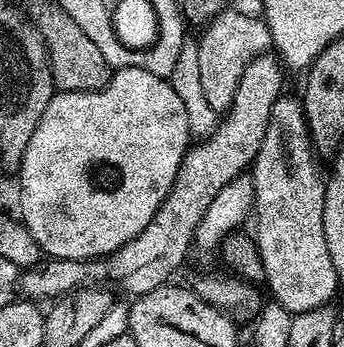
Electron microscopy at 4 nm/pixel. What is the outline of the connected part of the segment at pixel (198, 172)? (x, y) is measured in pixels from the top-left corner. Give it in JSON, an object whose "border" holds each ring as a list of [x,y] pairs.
{"border":[[[273,53],[257,54],[244,68],[244,76],[240,76],[240,88],[236,88],[236,96],[232,100],[229,110],[225,111],[224,117],[219,121],[209,138],[198,140],[187,149],[182,157],[182,163],[177,170],[176,180],[169,190],[168,196],[163,200],[156,215],[149,221],[148,227],[138,234],[126,246],[115,254],[91,259],[49,259],[43,264],[29,267],[19,279],[21,293],[30,300],[54,300],[72,294],[80,287],[92,286],[117,286],[124,292],[130,293],[131,297],[138,297],[154,291],[165,285],[169,278],[184,262],[188,250],[192,248],[195,228],[208,210],[212,200],[216,198],[221,188],[226,184],[247,173],[253,167],[254,158],[260,152],[260,144],[264,144],[264,132],[268,132],[268,116],[272,116],[272,104],[276,104],[278,98],[283,97],[282,70],[284,66]]]}

